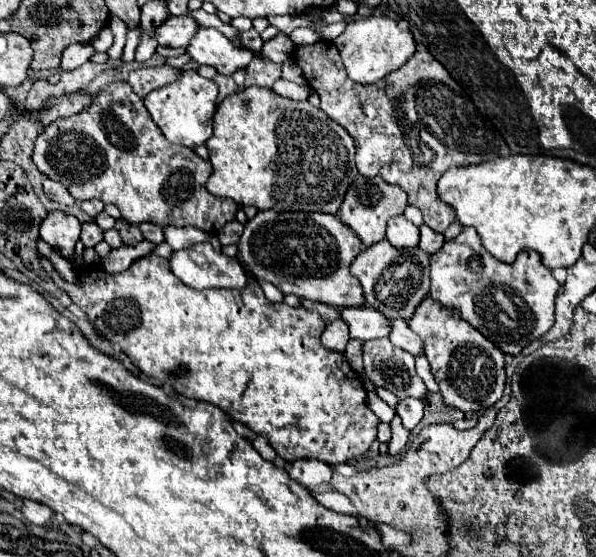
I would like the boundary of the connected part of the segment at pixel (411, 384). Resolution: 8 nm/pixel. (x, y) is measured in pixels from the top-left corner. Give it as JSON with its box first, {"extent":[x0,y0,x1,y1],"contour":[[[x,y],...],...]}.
{"extent":[363,339,427,399],"contour":[[[389,339],[365,341],[363,363],[363,381],[371,379],[377,387],[395,393],[399,399],[425,399],[427,387],[415,371],[415,357],[395,347]]]}

